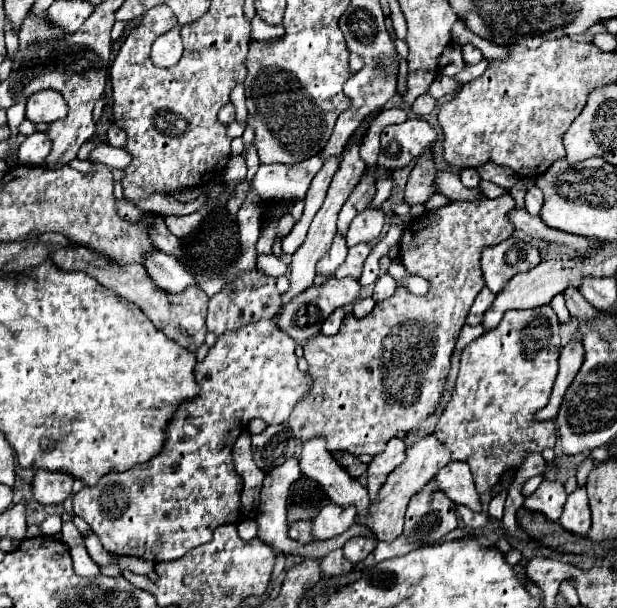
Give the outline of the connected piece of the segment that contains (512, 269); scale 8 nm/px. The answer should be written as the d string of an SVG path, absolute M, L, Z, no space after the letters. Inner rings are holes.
M508 238L498 246L490 246L482 252L482 272L486 286L498 294L504 290L506 282L518 274L528 272L540 264L540 250L518 238Z

